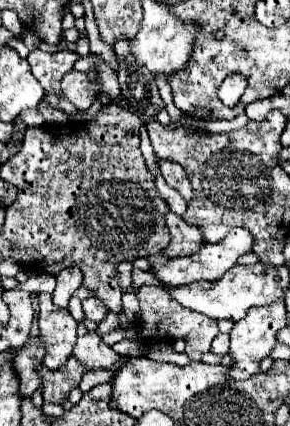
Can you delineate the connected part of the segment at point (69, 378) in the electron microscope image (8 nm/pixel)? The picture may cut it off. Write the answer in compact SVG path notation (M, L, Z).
M69 356L65 366L61 366L59 370L47 370L45 366L41 366L37 374L43 380L43 400L59 404L63 398L67 398L71 388L79 386L83 372L85 366L81 366L73 356Z

